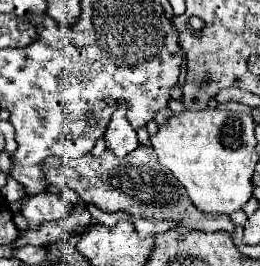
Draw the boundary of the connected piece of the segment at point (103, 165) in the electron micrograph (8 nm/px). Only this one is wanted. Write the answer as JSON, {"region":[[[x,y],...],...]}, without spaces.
{"region":[[[140,144],[134,152],[126,158],[118,160],[112,152],[104,152],[102,156],[86,154],[78,160],[62,160],[62,158],[46,158],[42,164],[44,178],[56,188],[70,188],[74,190],[84,202],[92,202],[100,206],[104,212],[126,212],[132,218],[154,218],[154,220],[174,220],[178,226],[198,230],[198,232],[234,232],[234,224],[228,216],[212,216],[200,212],[190,198],[182,184],[158,164],[154,148]]]}

